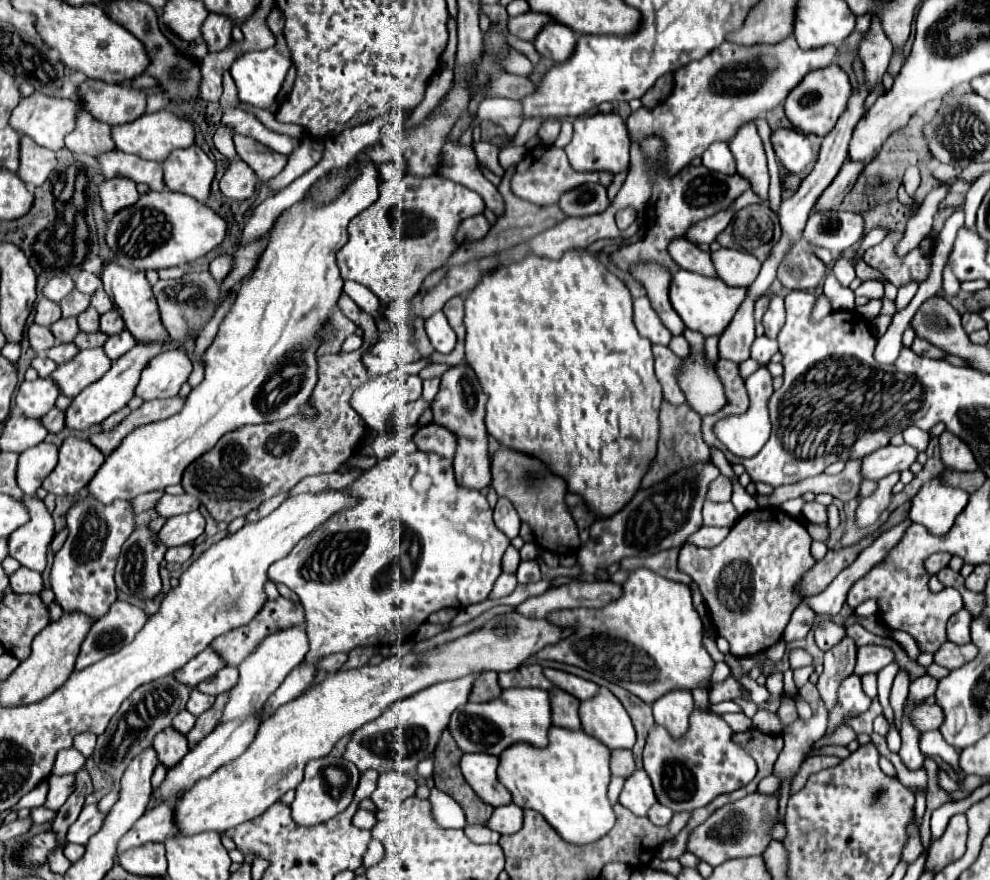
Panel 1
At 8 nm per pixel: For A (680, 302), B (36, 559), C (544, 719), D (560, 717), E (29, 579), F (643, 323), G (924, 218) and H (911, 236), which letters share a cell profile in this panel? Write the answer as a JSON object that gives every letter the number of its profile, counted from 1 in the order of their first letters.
{"A":1,"B":2,"C":3,"D":4,"E":5,"F":6,"G":7,"H":7}

